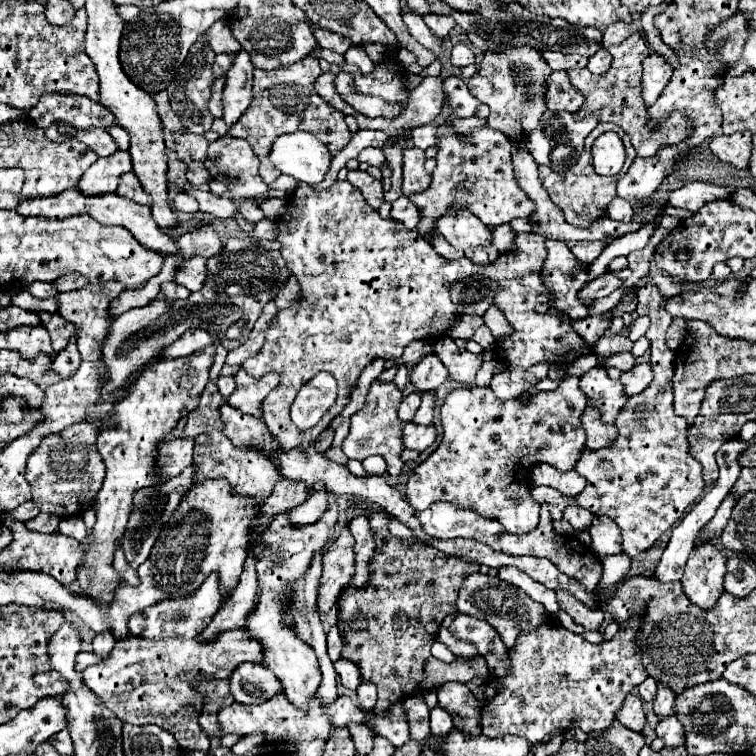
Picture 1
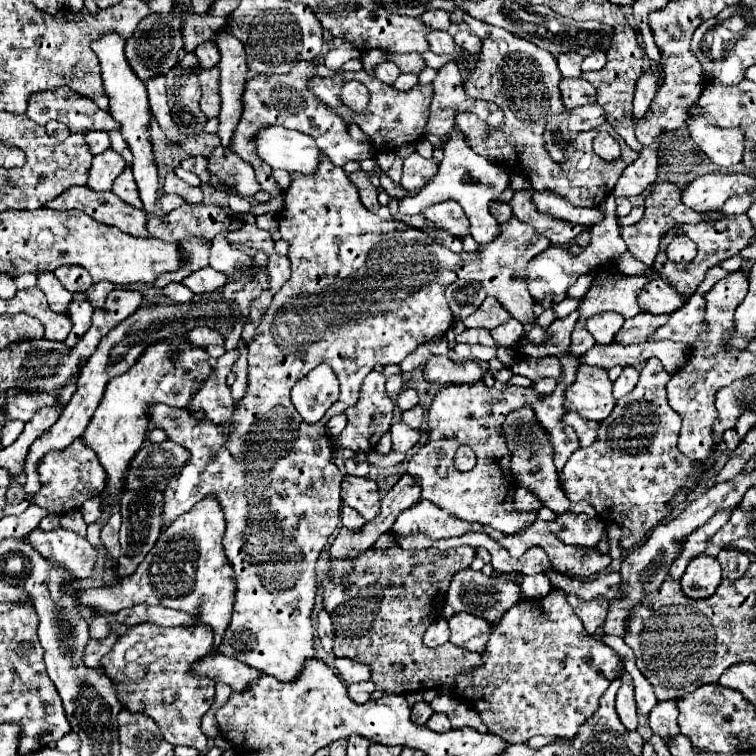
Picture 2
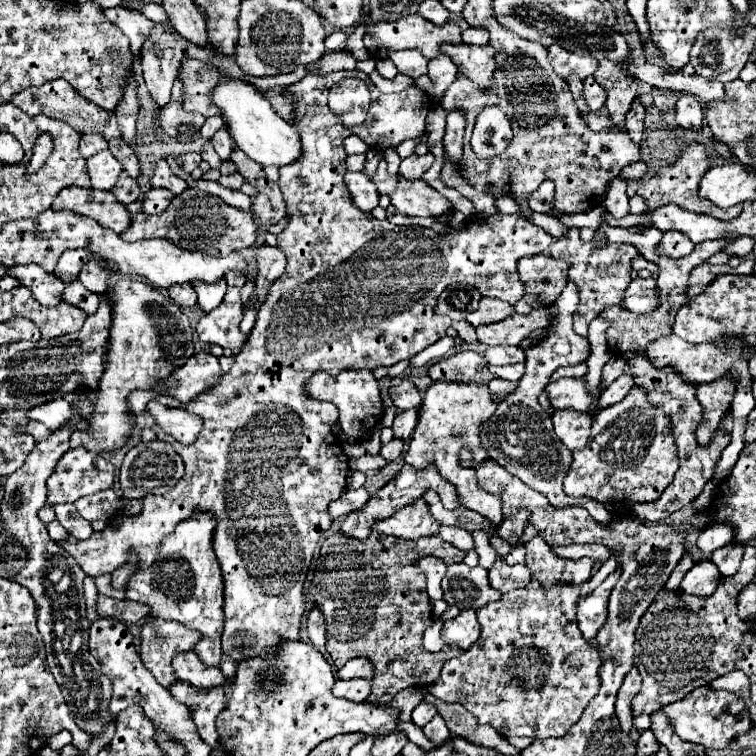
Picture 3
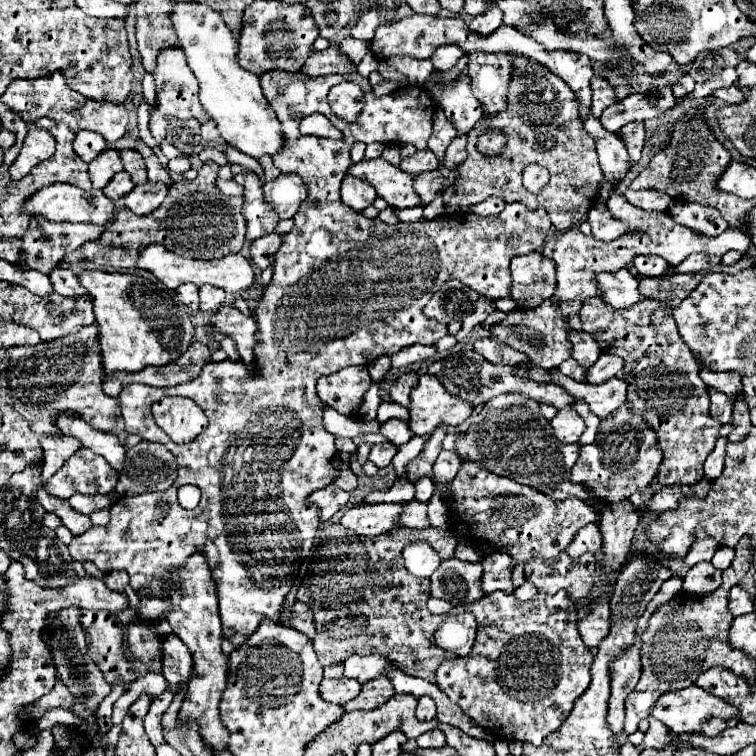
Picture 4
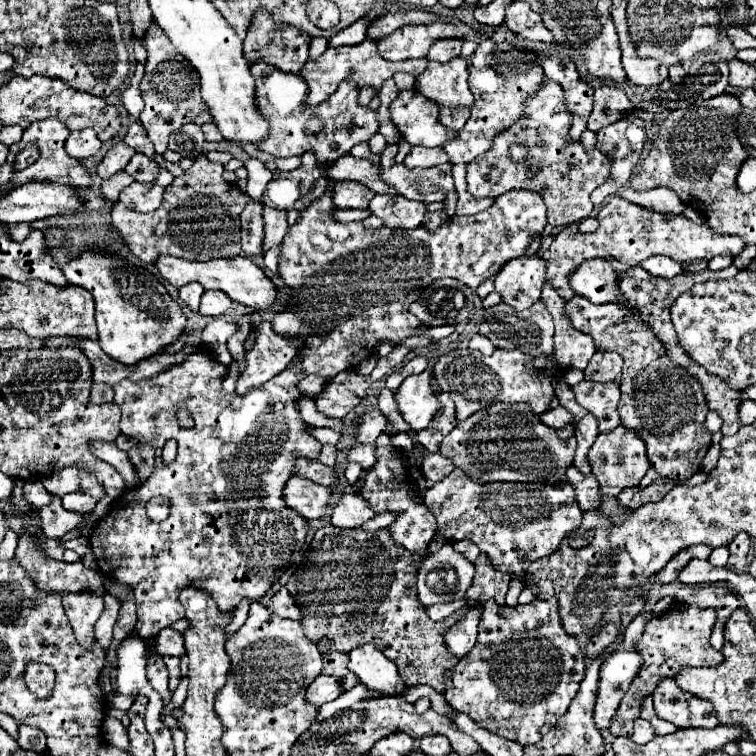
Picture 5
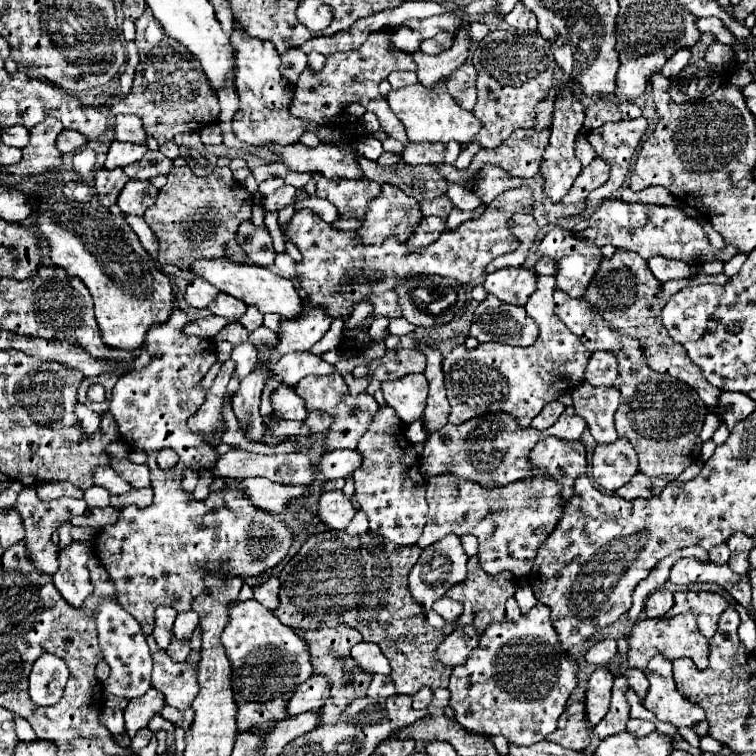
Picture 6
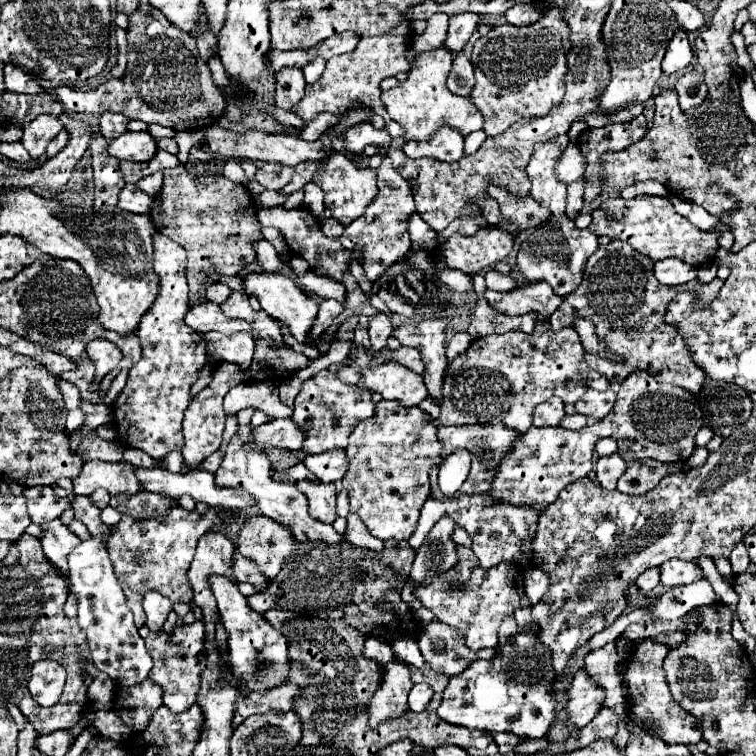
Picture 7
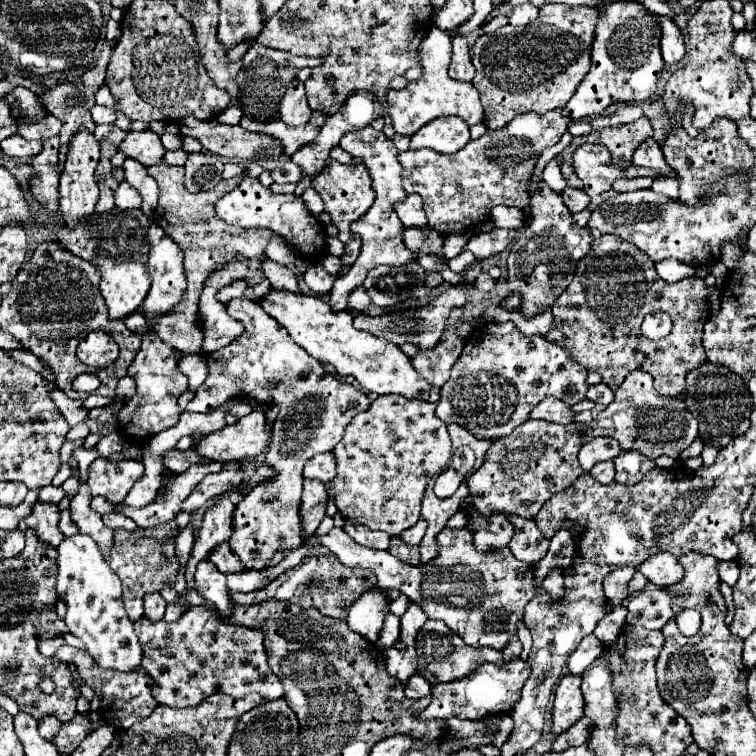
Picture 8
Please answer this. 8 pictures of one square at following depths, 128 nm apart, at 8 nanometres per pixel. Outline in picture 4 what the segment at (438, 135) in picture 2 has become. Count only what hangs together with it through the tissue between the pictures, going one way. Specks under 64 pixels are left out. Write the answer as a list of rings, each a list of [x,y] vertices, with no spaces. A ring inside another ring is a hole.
[[[440,46],[430,62],[434,64],[434,70],[450,70],[462,58],[462,54],[464,52],[458,46]],[[492,128],[484,130],[476,142],[476,148],[484,156],[496,156],[504,146],[506,146],[506,134],[500,130],[492,130]]]

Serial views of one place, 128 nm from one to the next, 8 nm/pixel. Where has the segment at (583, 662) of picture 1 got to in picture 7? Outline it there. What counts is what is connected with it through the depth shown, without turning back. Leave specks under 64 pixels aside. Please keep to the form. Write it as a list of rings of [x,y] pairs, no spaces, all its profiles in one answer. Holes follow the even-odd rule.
[[[534,622],[526,630],[506,642],[498,644],[492,660],[476,660],[462,672],[450,678],[444,690],[444,700],[438,716],[450,724],[470,730],[512,732],[530,740],[544,738],[556,716],[554,698],[554,668],[550,666],[550,650],[538,642],[538,626]]]

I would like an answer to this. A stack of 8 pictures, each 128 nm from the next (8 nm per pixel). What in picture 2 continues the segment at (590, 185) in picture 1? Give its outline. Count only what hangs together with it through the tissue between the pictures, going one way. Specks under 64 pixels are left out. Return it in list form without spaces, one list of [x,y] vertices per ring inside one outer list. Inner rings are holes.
[[[464,16],[464,22],[470,26],[470,30],[482,40],[480,58],[476,60],[474,72],[468,76],[464,88],[466,94],[480,100],[492,100],[496,102],[504,112],[504,122],[498,128],[488,128],[486,122],[476,120],[474,114],[458,114],[456,124],[466,134],[470,146],[476,154],[502,164],[506,172],[516,172],[524,178],[528,178],[538,192],[554,192],[562,198],[566,198],[574,206],[582,208],[598,208],[612,192],[614,184],[622,176],[622,170],[632,164],[638,154],[622,142],[622,156],[616,162],[604,162],[600,160],[592,150],[592,140],[596,132],[582,132],[576,140],[576,152],[574,158],[568,162],[556,164],[550,160],[550,156],[544,150],[542,132],[546,126],[546,120],[552,114],[558,114],[564,110],[562,98],[558,92],[560,84],[560,70],[556,64],[556,58],[548,52],[538,48],[534,42],[516,38],[508,30],[500,30],[496,26],[488,26],[484,22],[474,20],[472,16]]]

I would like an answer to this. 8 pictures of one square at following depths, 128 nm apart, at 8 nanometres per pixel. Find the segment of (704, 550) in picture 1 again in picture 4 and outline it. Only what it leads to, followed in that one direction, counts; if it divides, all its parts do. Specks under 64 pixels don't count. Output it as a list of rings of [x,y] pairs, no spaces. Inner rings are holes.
[[[700,562],[684,576],[684,592],[710,594],[722,583],[722,571],[716,570],[710,562]]]

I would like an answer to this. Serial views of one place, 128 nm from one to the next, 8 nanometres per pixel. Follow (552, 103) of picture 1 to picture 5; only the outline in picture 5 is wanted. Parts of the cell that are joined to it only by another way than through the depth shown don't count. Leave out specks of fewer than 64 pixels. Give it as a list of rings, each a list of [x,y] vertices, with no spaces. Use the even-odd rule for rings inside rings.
[[[608,84],[598,86],[594,92],[594,110],[588,118],[588,130],[598,132],[602,126],[618,122],[626,110],[632,110],[632,102],[624,90]]]

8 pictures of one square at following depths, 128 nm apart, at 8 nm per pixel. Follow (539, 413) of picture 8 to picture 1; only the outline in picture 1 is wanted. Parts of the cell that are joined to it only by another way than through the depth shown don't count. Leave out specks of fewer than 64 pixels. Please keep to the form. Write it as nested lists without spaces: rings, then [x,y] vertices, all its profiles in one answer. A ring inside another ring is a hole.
[[[588,406],[582,414],[582,424],[584,424],[584,430],[588,434],[588,440],[586,440],[586,448],[588,450],[598,450],[598,448],[606,448],[606,446],[612,446],[614,444],[614,438],[618,438],[618,430],[616,426],[610,426],[610,424],[604,424],[600,420],[600,414],[598,410],[594,410],[592,406]]]

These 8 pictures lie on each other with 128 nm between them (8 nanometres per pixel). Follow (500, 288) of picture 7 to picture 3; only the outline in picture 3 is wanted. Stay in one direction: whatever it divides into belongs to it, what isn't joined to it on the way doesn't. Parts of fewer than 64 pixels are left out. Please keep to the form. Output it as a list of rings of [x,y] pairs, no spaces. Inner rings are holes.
[[[548,254],[524,256],[518,262],[518,272],[524,282],[524,300],[532,304],[532,308],[552,306],[558,294],[566,286],[566,270],[570,262],[556,260]]]

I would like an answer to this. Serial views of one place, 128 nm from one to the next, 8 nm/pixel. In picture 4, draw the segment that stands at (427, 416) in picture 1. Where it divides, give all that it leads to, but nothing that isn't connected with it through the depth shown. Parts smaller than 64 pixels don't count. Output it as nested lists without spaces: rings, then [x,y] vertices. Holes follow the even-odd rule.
[[[392,418],[386,424],[382,424],[380,434],[384,434],[396,446],[402,446],[402,444],[410,442],[410,438],[412,438],[412,432],[410,432],[408,424],[404,420],[398,420],[398,418]]]

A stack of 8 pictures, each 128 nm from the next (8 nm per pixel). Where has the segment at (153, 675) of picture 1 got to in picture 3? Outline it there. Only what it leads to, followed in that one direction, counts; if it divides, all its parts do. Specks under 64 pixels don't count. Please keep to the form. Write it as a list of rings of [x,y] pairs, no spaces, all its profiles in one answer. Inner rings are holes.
[[[152,618],[142,624],[138,654],[142,664],[154,674],[158,684],[170,688],[174,682],[178,682],[172,668],[172,658],[178,652],[194,650],[198,640],[200,634],[180,622]]]

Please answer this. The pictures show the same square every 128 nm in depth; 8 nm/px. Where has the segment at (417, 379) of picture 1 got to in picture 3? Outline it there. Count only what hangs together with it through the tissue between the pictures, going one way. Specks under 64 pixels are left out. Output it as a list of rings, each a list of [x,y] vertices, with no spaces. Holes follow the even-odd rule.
[[[458,352],[446,360],[440,360],[428,368],[432,380],[448,380],[462,384],[488,384],[492,374],[486,366],[486,358],[476,352]]]

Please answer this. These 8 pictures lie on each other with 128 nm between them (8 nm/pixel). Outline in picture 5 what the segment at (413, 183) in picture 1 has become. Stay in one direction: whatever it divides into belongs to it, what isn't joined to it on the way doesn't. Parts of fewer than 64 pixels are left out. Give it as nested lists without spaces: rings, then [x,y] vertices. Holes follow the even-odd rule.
[[[414,146],[410,150],[410,154],[404,160],[406,168],[432,168],[438,164],[448,162],[446,152],[442,148],[422,148],[422,146]]]

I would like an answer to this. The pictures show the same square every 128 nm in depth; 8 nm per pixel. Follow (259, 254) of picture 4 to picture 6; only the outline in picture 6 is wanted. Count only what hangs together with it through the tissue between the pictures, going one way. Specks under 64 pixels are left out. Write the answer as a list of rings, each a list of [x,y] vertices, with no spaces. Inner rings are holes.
[[[282,186],[274,194],[264,198],[264,210],[266,212],[278,212],[286,206],[290,206],[296,200],[296,188],[294,186]]]

